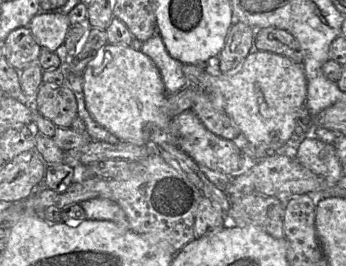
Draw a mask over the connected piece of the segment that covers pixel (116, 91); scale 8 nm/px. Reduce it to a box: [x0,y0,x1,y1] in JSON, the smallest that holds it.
[83,43,170,146]

